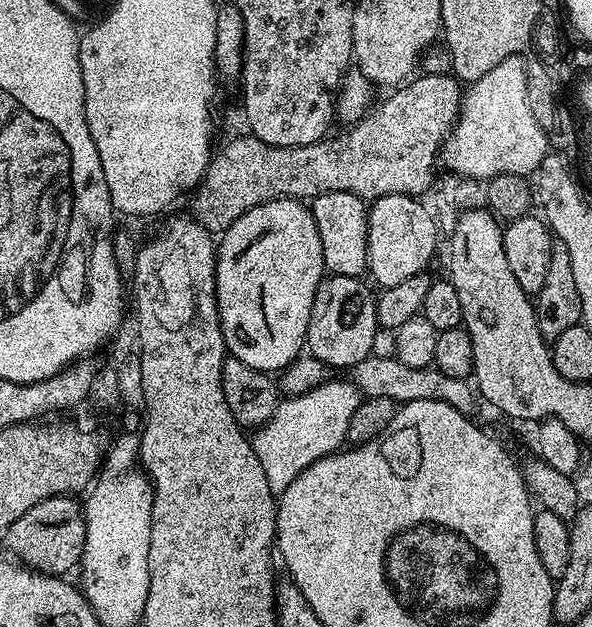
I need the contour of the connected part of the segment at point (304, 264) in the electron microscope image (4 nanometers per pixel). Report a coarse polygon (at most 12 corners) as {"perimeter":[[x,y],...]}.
{"perimeter":[[306,203],[241,214],[215,253],[228,353],[300,359],[324,275]]}

